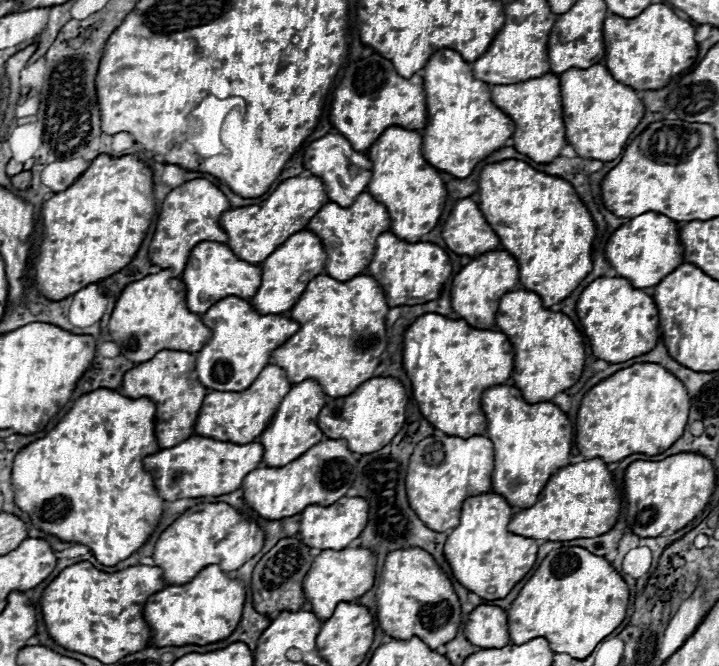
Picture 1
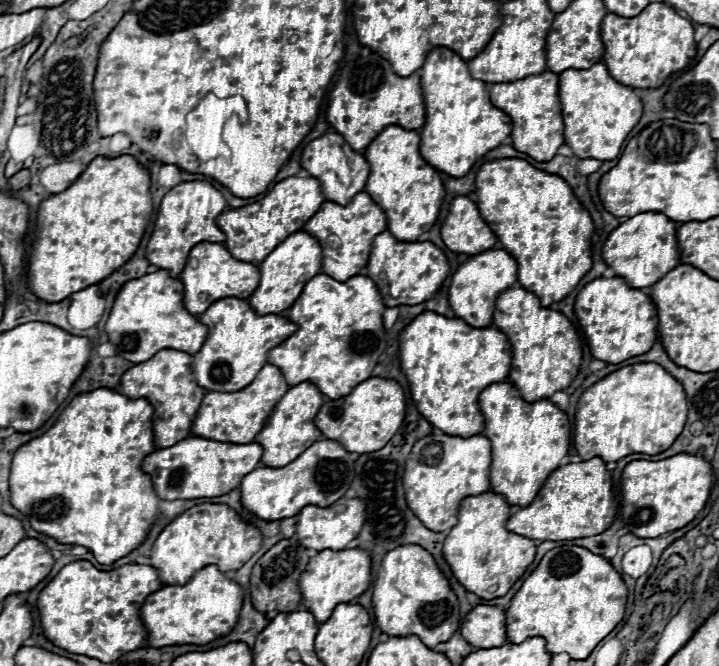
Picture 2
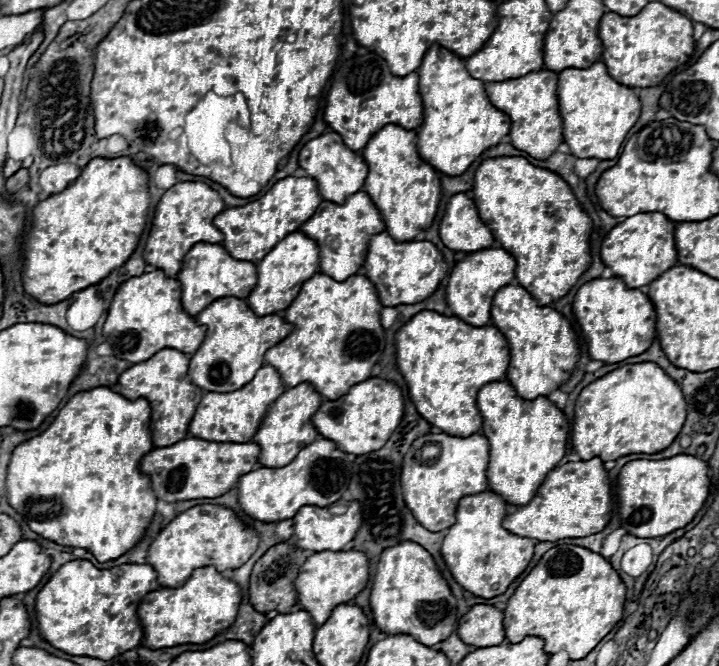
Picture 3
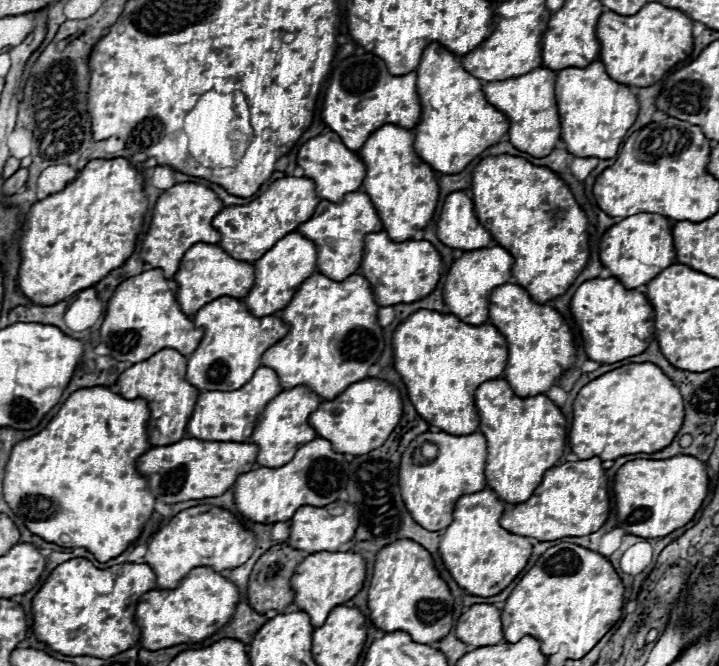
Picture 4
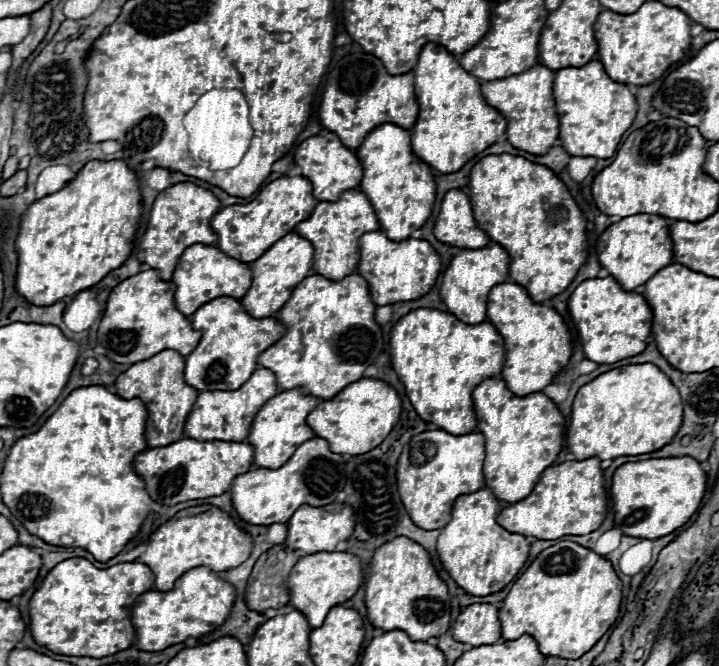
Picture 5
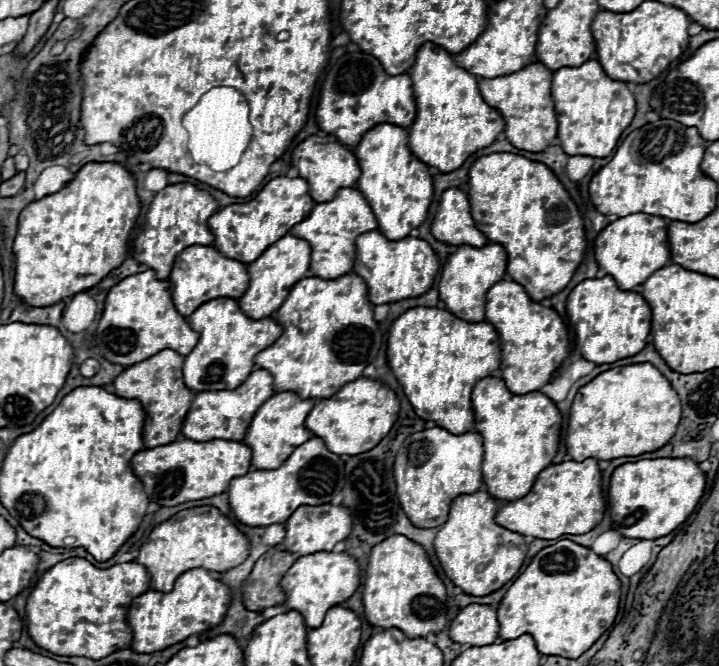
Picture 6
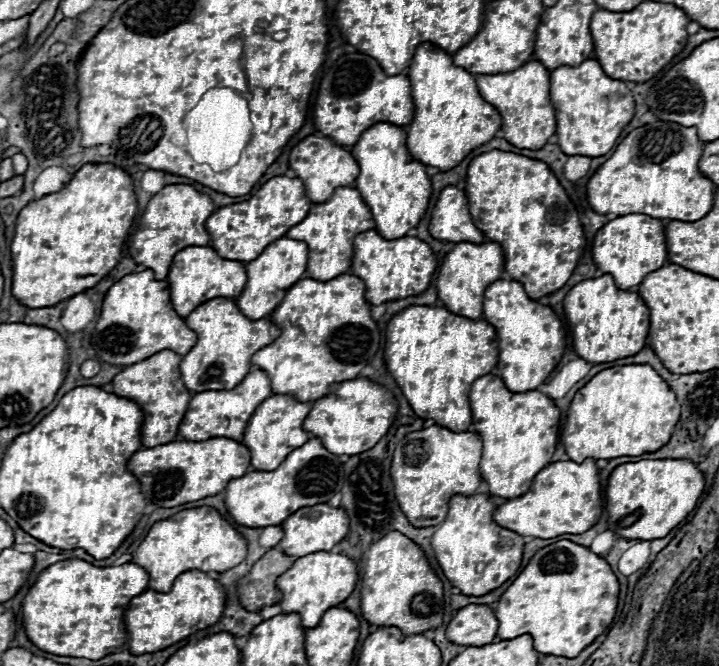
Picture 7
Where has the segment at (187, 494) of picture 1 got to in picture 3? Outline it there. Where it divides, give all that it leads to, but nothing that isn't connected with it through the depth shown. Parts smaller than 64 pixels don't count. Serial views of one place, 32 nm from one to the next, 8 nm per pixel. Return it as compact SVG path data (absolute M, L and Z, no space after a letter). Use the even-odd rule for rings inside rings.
M184 438L166 448L154 448L140 460L140 470L150 476L158 500L178 502L196 498L218 498L236 488L240 476L252 472L258 464L258 444L210 442L202 438Z

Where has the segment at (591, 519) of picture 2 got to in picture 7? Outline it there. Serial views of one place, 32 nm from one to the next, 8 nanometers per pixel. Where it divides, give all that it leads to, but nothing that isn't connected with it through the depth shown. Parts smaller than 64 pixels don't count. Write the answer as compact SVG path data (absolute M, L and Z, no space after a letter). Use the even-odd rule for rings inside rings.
M594 458L584 462L554 462L540 470L530 490L514 500L506 500L494 512L494 520L520 534L532 538L556 538L562 534L582 534L590 530L602 516L604 500L600 492L600 476Z

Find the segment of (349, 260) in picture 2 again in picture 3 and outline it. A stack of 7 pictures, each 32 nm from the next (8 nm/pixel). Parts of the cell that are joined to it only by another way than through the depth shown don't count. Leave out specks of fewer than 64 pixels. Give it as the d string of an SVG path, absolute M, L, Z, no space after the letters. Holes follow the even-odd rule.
M364 192L352 194L344 204L324 200L320 204L320 210L316 210L316 214L308 222L304 222L304 226L300 226L300 232L314 238L320 246L322 274L338 282L344 282L346 278L358 274L358 270L364 266L370 238L384 230L386 230L386 224L384 224L380 210L374 206L374 202Z

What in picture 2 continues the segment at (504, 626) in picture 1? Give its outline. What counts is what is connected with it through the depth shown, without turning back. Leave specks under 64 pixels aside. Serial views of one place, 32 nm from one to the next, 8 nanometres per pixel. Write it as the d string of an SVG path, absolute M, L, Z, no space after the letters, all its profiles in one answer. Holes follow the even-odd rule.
M478 604L462 622L462 636L478 648L498 648L508 642L506 614L498 606Z

